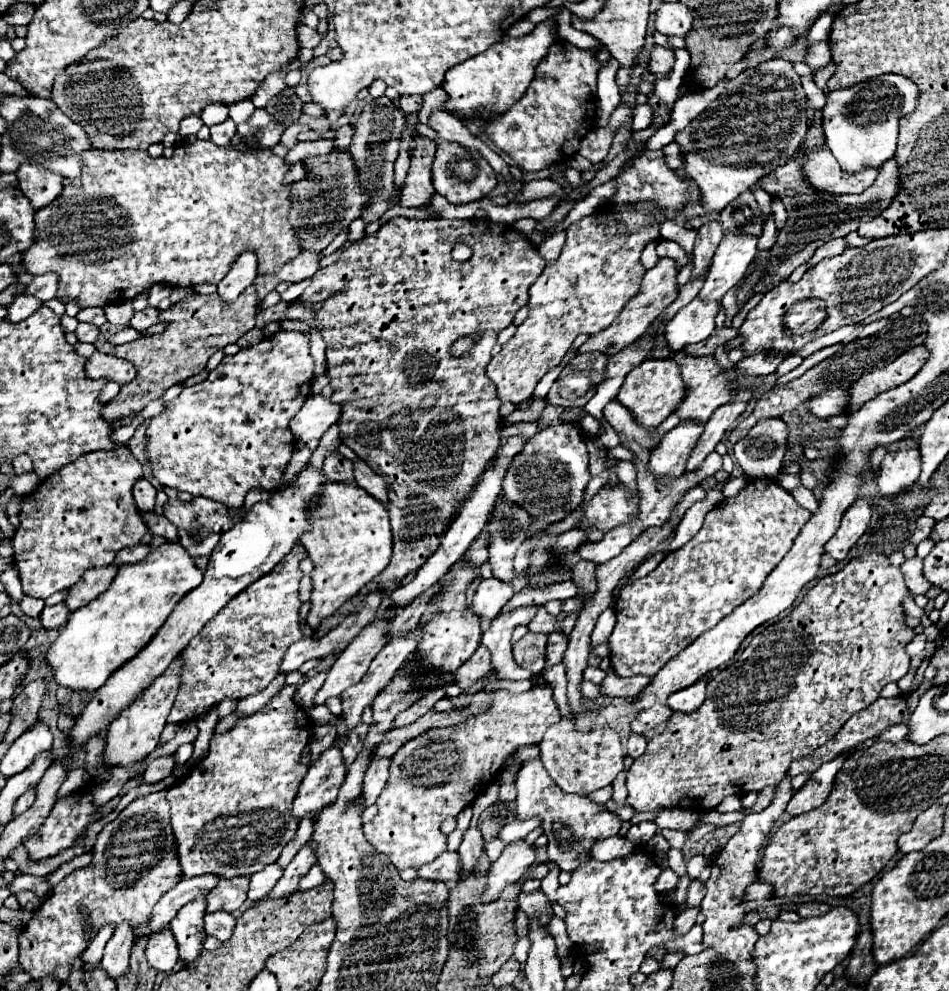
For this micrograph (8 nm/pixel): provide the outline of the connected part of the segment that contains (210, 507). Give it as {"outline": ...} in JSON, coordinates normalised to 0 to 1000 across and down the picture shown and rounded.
{"outline":[[[203,502],[201,508],[203,508],[203,514],[205,514],[203,534],[208,536],[210,546],[214,546],[222,538],[239,536],[256,520],[256,516],[252,516],[248,520],[248,524],[241,524],[241,518],[237,516],[237,512],[233,512],[231,508],[224,508],[222,504],[216,504],[216,502]]]}

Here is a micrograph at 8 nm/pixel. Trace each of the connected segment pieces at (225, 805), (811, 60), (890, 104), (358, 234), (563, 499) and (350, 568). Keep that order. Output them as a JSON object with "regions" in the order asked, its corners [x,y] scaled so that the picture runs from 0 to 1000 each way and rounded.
{"regions":[[[[309,691],[298,693],[271,719],[254,724],[237,740],[227,740],[222,744],[220,762],[205,772],[199,784],[178,794],[176,808],[180,810],[180,835],[187,845],[189,871],[195,885],[220,881],[237,887],[250,883],[264,885],[267,881],[290,871],[298,855],[311,845],[315,824],[307,820],[307,810],[326,776],[317,770],[317,760],[328,744],[328,726],[309,707],[311,695],[313,693]]],[[[859,41],[850,47],[850,55],[848,55],[848,64],[852,66],[852,70],[859,74],[865,68],[871,68],[876,64],[876,51],[871,41]]],[[[928,76],[916,80],[916,84],[905,84],[890,92],[882,90],[871,96],[867,108],[869,144],[890,175],[903,175],[911,169],[928,169],[943,156],[952,106],[966,106],[966,88],[962,88],[952,76]]],[[[380,220],[374,221],[368,228],[367,243],[374,244],[383,240],[385,236],[385,227]]],[[[595,427],[579,429],[560,441],[551,455],[541,461],[530,483],[530,499],[555,514],[562,524],[574,524],[579,528],[593,526],[597,518],[606,516],[614,506],[614,497],[621,487],[619,467],[619,451],[608,431]]],[[[342,487],[340,499],[326,514],[326,522],[330,534],[317,542],[317,550],[330,566],[328,617],[323,629],[328,635],[334,635],[342,623],[351,621],[410,570],[414,538],[406,510],[397,508],[385,493],[364,487]]]]}

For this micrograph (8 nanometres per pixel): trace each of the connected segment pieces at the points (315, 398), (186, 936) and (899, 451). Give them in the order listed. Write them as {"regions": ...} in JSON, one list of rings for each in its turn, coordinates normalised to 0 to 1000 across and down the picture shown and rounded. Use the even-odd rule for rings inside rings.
{"regions":[[[[326,399],[319,413],[309,421],[307,435],[313,445],[338,443],[338,439],[357,425],[359,411],[338,399]]],[[[210,903],[208,907],[199,909],[182,927],[178,937],[182,939],[187,952],[189,952],[189,964],[193,972],[203,972],[208,964],[214,958],[216,939],[214,939],[214,925],[216,925],[218,907],[216,903]]],[[[964,435],[956,443],[935,451],[924,479],[924,491],[930,499],[943,499],[966,485],[970,475],[968,439],[970,437]]]]}

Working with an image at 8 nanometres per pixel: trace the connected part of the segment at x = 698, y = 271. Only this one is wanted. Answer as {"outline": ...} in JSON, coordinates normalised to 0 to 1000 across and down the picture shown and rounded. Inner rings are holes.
{"outline":[[[747,227],[747,231],[741,231],[743,235],[734,235],[732,251],[730,251],[730,273],[728,282],[739,282],[745,277],[745,271],[749,269],[749,261],[753,257],[753,251],[758,243],[762,241],[760,227]]]}

